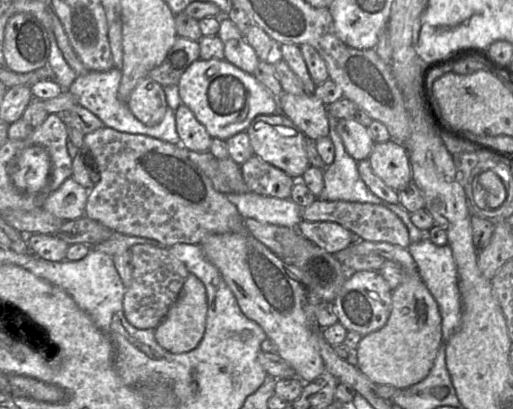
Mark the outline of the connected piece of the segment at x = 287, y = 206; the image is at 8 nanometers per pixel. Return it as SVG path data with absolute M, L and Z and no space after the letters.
M255 192L225 194L235 205L243 218L252 218L262 223L297 228L302 216L302 208L290 198L278 199Z

